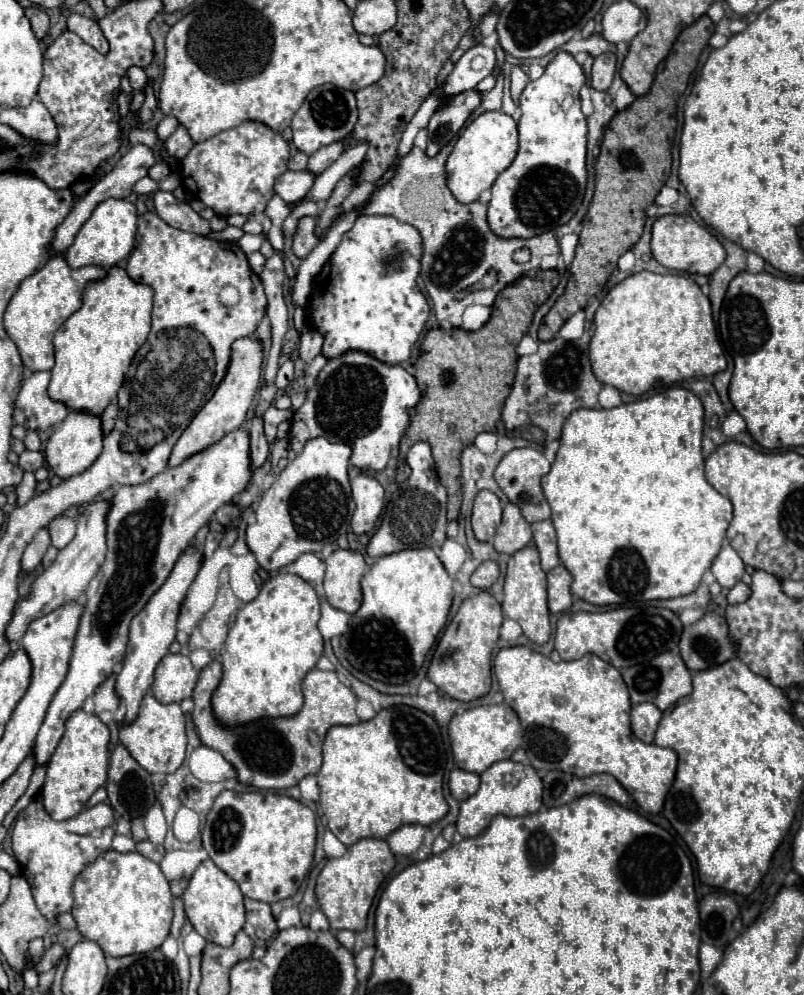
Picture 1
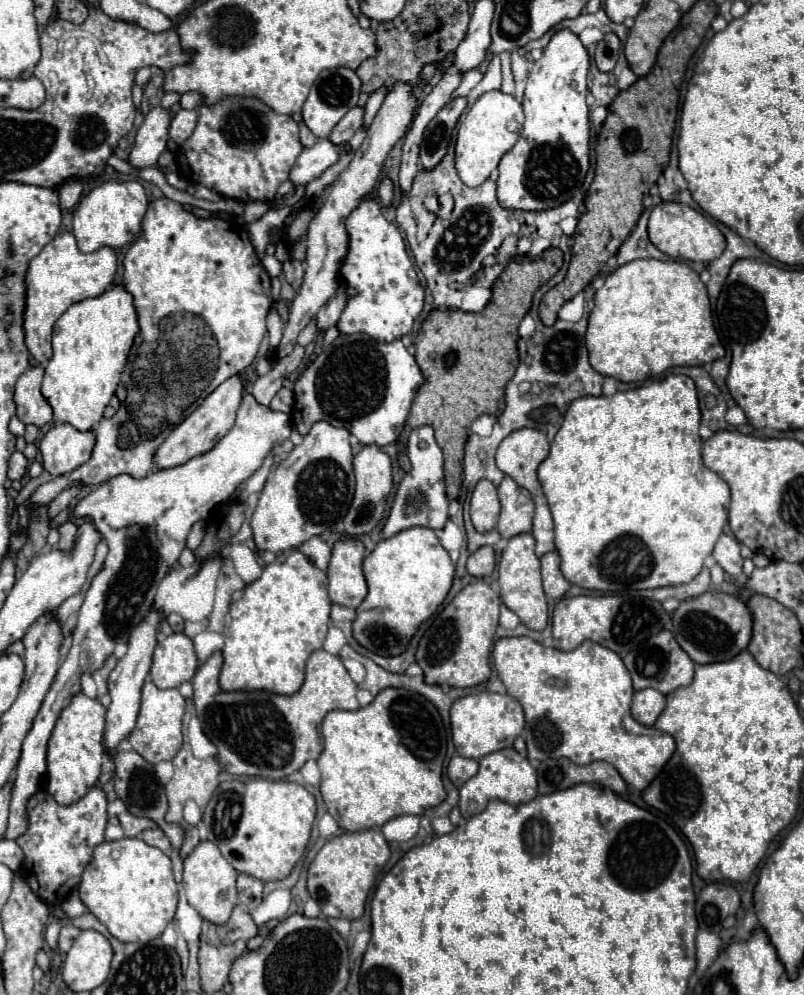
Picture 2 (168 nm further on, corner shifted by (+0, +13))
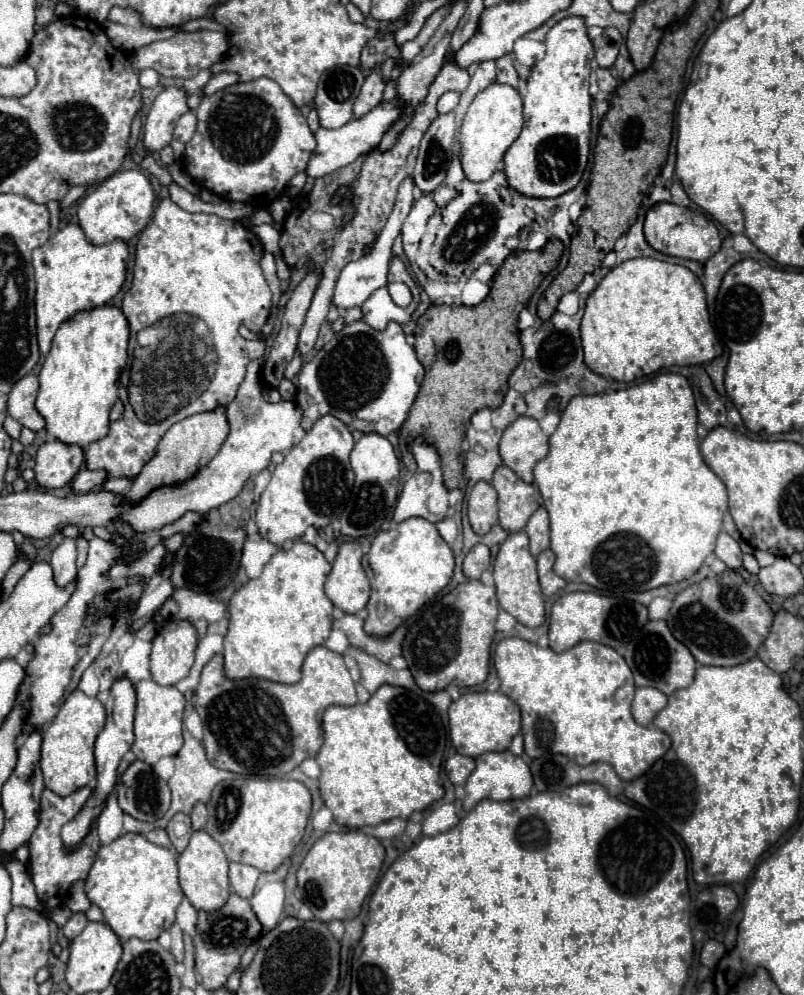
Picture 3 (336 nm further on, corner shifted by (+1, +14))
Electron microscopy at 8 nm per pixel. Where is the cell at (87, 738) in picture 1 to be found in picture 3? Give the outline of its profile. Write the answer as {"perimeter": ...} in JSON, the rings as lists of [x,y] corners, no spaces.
{"perimeter":[[[74,690],[66,698],[58,716],[42,730],[40,766],[44,772],[46,788],[50,788],[60,796],[68,796],[96,778],[94,740],[104,728],[104,722],[106,722],[106,712],[98,698],[86,696],[82,690]]]}

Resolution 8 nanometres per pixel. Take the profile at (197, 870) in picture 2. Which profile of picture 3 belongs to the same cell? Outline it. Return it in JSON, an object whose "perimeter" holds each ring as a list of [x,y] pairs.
{"perimeter":[[[196,830],[190,836],[188,846],[178,856],[178,872],[180,872],[180,886],[184,890],[184,896],[190,900],[190,904],[196,910],[216,912],[228,900],[228,894],[230,894],[228,858],[226,858],[222,846],[204,830]]]}

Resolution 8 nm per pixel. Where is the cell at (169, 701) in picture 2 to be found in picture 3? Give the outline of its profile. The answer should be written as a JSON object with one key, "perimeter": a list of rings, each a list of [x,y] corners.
{"perimeter":[[[142,680],[134,686],[136,690],[136,716],[134,716],[134,744],[132,752],[146,764],[156,764],[162,756],[176,756],[182,746],[182,714],[184,696],[174,686],[160,686],[154,680]]]}

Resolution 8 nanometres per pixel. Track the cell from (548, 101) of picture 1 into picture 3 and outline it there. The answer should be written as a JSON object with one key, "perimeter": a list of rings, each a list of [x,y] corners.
{"perimeter":[[[584,18],[560,20],[546,34],[546,56],[534,64],[524,98],[524,128],[504,156],[508,184],[534,198],[556,198],[572,190],[586,168],[590,152],[592,98],[588,92],[594,46],[586,34]]]}

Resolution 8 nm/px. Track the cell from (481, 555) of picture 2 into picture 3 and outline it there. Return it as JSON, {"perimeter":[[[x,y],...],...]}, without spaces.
{"perimeter":[[[476,544],[464,558],[462,570],[470,580],[478,580],[480,574],[490,566],[490,548],[486,544]]]}

